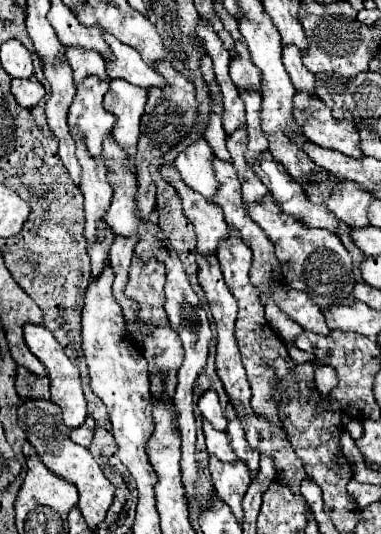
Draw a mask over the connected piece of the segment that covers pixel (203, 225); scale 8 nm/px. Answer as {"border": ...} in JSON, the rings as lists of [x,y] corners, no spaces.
{"border":[[[173,165],[161,167],[161,175],[177,189],[179,197],[183,199],[183,211],[187,219],[195,225],[199,255],[203,257],[217,255],[221,241],[229,235],[229,227],[221,215],[221,207],[205,201],[201,195],[185,187]]]}

